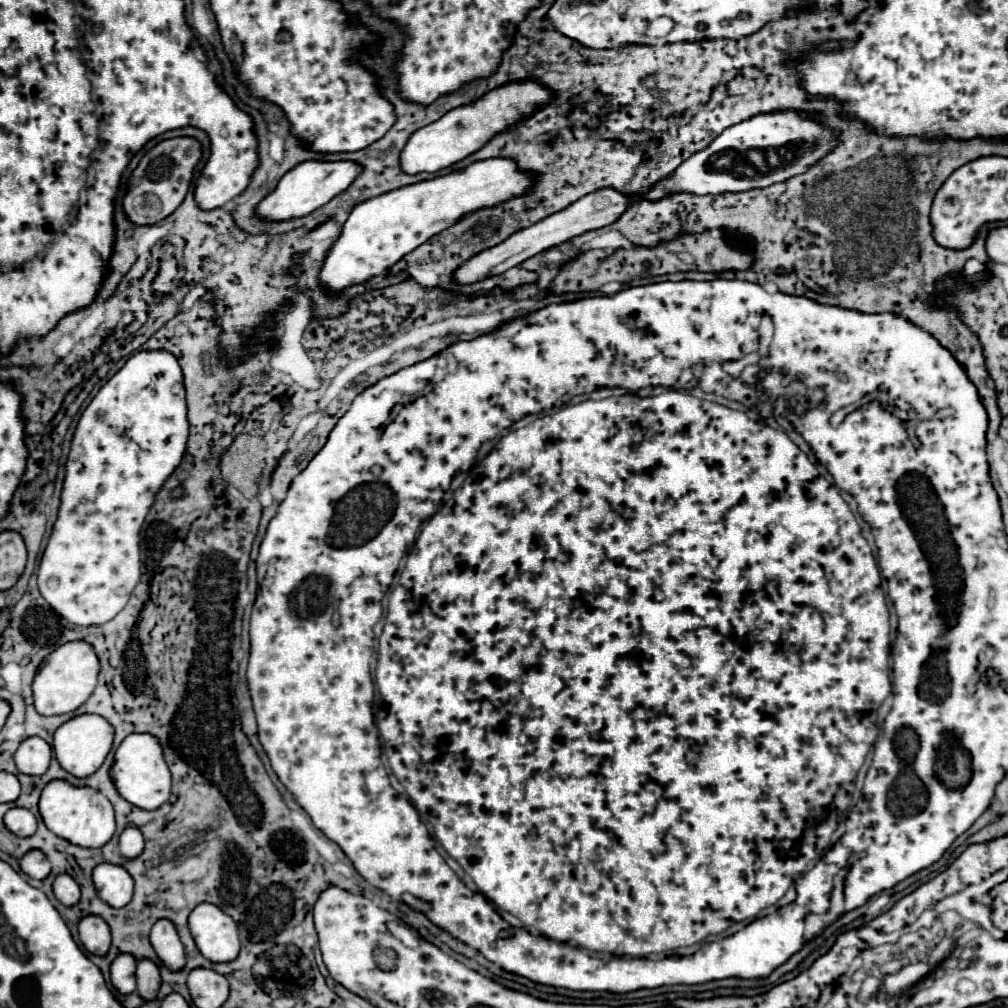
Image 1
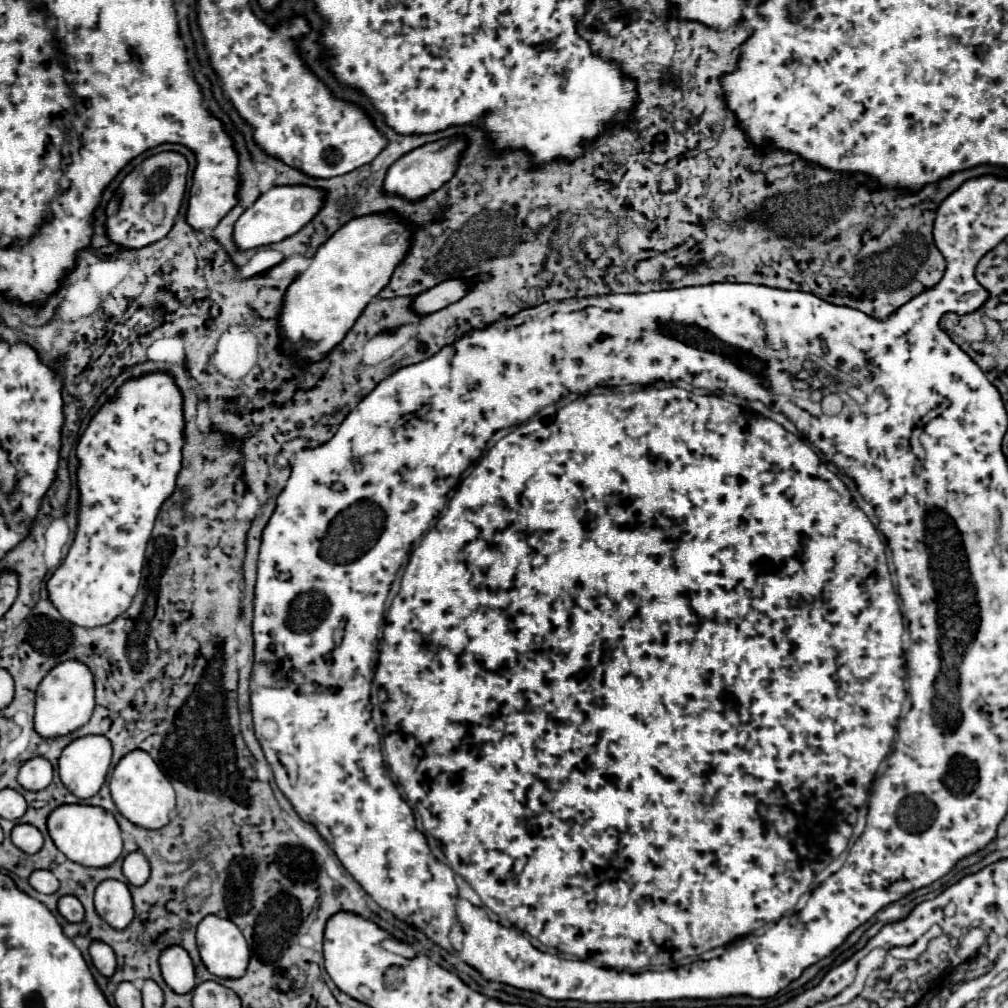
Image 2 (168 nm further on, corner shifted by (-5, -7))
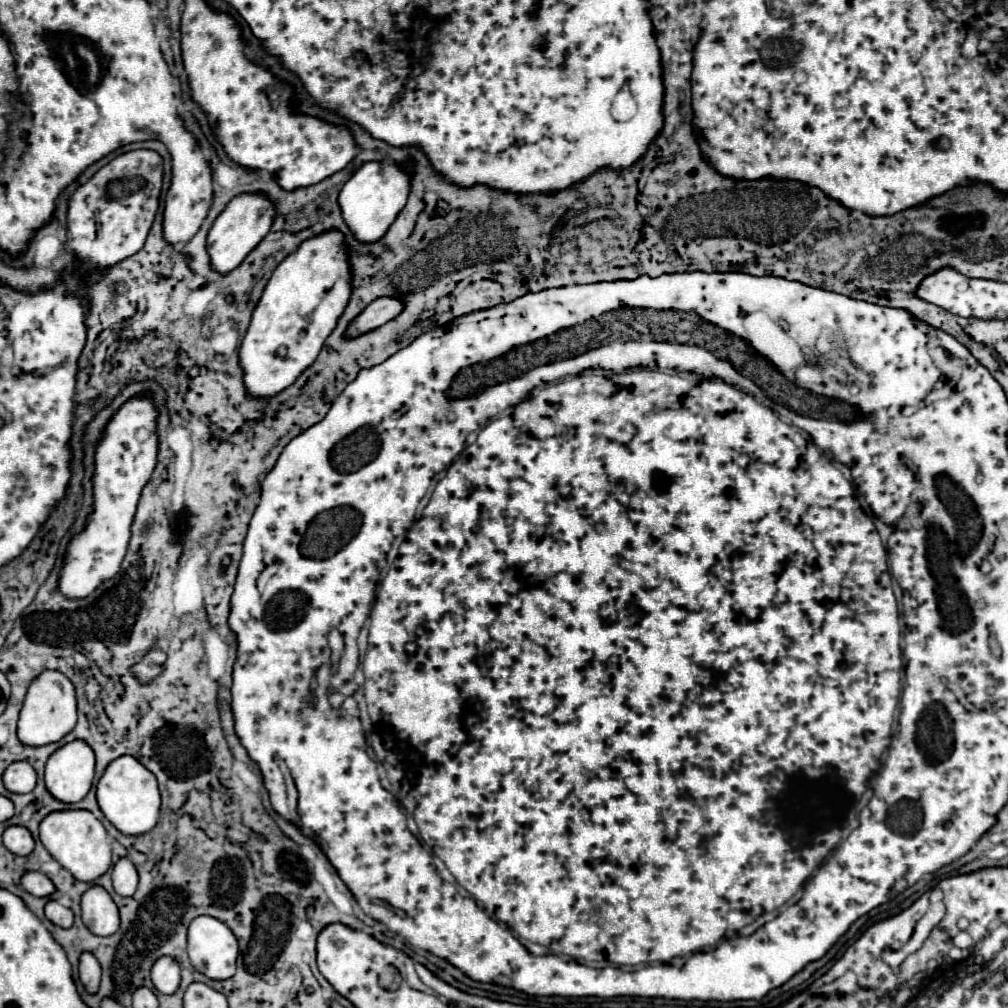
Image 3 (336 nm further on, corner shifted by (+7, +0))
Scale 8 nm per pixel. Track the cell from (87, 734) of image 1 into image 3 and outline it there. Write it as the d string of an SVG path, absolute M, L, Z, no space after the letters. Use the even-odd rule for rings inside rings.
M72 741L54 751L46 763L46 789L62 803L78 803L92 787L94 751L84 741Z

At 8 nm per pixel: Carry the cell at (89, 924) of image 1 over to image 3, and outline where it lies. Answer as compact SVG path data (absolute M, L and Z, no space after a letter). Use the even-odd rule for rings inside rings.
M84 953L80 957L80 981L88 993L96 993L100 985L100 965L92 953Z

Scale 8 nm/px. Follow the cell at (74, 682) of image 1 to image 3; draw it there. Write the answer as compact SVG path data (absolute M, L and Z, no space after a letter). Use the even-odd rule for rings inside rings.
M44 671L28 687L24 707L18 719L18 739L28 747L42 747L60 741L76 725L76 691L66 675L60 671Z

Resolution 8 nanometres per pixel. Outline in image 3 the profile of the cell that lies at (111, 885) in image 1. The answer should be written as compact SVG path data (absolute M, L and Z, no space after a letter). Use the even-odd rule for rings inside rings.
M94 885L82 895L82 921L98 937L110 937L118 931L118 907L102 887Z

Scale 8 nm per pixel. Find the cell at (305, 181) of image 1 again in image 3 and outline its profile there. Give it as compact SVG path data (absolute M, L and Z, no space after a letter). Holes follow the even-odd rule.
M242 193L238 197L234 197L226 209L218 215L218 219L214 221L210 233L208 233L208 255L210 255L210 267L216 273L230 273L234 271L242 259L250 253L250 249L254 249L254 245L258 245L258 241L262 241L262 237L270 231L270 225L274 221L274 203L270 203L266 197L262 197L260 193Z

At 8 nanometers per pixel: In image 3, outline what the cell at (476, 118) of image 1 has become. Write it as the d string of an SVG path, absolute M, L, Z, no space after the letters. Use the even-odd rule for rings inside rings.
M364 163L356 169L356 173L344 183L338 195L338 205L342 209L342 219L352 231L352 235L362 243L374 243L384 237L388 227L394 223L398 213L406 205L406 197L410 193L410 175L400 169L400 165L384 165L384 163Z

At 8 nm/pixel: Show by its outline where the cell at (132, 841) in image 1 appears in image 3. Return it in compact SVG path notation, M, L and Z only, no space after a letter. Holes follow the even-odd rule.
M120 859L112 867L112 881L114 881L114 891L122 897L130 897L136 893L138 887L138 873L136 867L130 859Z

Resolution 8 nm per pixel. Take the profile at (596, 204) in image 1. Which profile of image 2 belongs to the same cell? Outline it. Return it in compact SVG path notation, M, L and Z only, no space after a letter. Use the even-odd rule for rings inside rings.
M444 280L442 284L436 284L434 288L418 294L412 306L420 316L432 314L436 310L446 308L448 304L462 300L462 296L466 296L466 288L470 288L466 280Z

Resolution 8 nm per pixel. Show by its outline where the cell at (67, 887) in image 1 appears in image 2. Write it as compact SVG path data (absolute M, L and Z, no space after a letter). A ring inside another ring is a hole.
M62 896L58 900L58 912L68 920L68 922L80 922L84 918L84 908L82 902L76 896Z

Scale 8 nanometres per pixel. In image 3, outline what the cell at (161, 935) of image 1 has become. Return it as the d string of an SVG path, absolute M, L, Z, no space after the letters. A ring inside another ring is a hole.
M160 957L152 967L152 983L158 993L172 995L180 985L180 967L172 957Z

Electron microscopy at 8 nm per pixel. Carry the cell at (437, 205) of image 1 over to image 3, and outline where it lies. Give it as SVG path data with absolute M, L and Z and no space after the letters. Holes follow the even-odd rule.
M334 229L322 233L322 237L312 237L310 241L304 241L296 253L286 257L286 261L282 261L274 269L262 293L262 299L254 309L250 327L240 347L240 367L244 373L242 381L248 397L270 399L278 395L282 389L290 387L304 369L308 369L314 363L314 357L318 357L326 337L332 333L338 317L342 315L350 299L352 293L350 281L352 281L352 269L348 261L348 251L344 247L344 237Z

